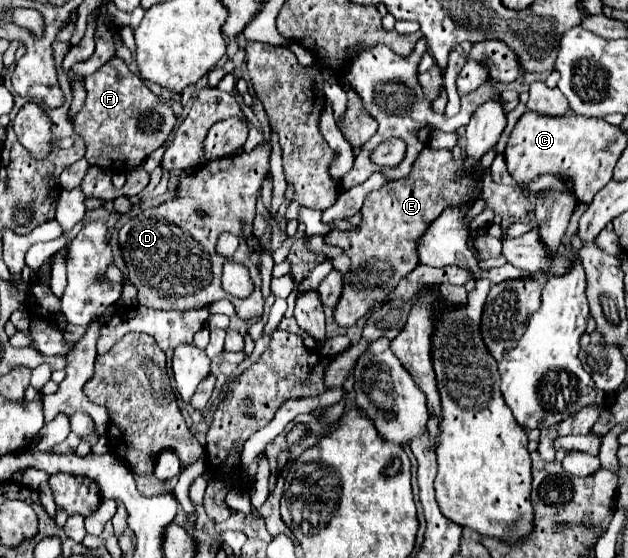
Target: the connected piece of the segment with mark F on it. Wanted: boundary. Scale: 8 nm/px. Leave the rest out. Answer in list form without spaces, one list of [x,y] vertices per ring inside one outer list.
[[[112,57],[96,73],[88,75],[86,91],[86,103],[74,117],[74,131],[84,139],[86,149],[92,149],[90,161],[102,169],[132,171],[168,139],[176,125],[170,105],[154,95],[120,57]]]

